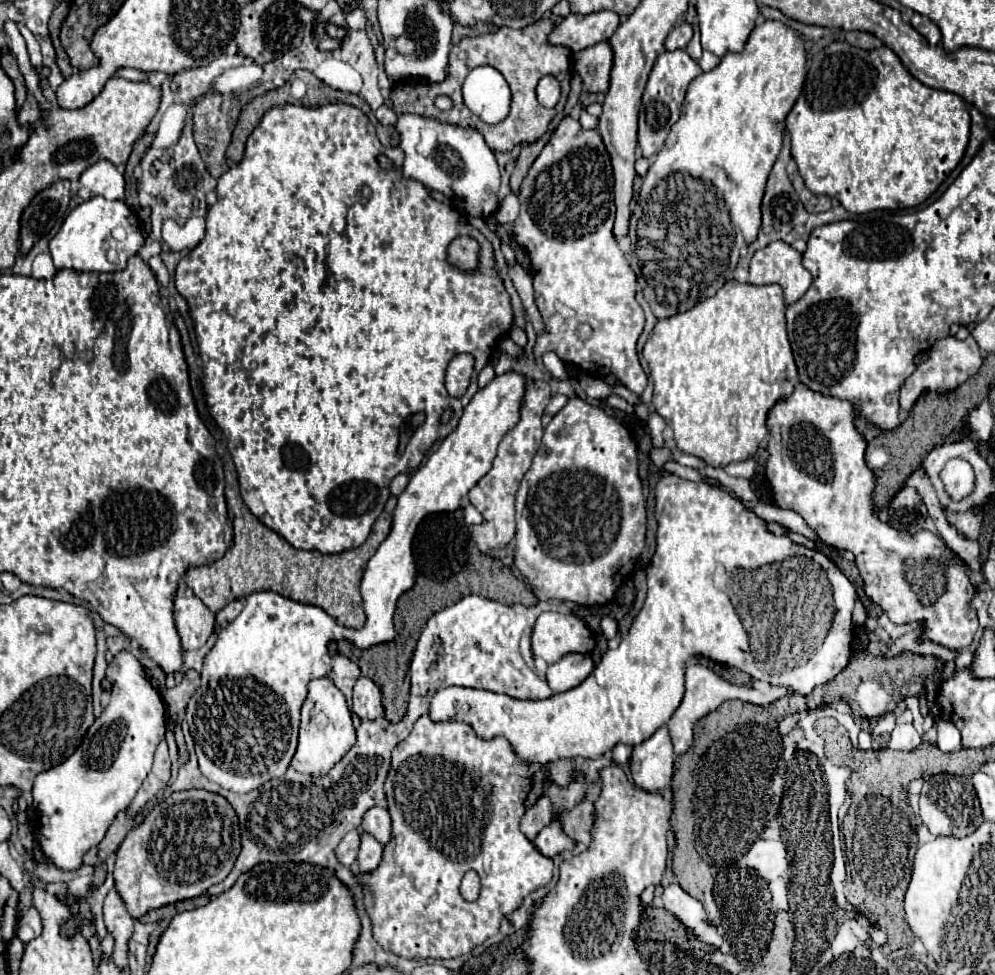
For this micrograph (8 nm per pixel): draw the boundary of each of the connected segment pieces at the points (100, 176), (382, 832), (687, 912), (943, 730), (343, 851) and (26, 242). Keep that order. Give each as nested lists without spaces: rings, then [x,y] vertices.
[[[95,162],[89,166],[79,178],[79,196],[89,200],[93,196],[103,196],[107,200],[123,200],[125,198],[125,180],[123,174],[111,162]]]
[[[379,806],[369,808],[363,816],[361,828],[363,832],[369,832],[371,836],[375,836],[381,844],[387,844],[391,840],[391,816],[387,808],[379,808]]]
[[[677,882],[669,884],[663,892],[663,906],[669,910],[673,916],[677,916],[683,926],[687,926],[699,940],[721,946],[721,936],[715,932],[715,926],[705,922],[705,908],[701,902],[691,898]]]
[[[939,720],[935,726],[937,726],[937,746],[943,752],[961,750],[961,732],[957,730],[957,726],[953,726],[947,720]]]
[[[351,830],[349,834],[345,834],[345,838],[339,842],[337,846],[337,858],[343,866],[351,866],[357,860],[357,850],[361,844],[361,832],[359,830]]]
[[[59,180],[31,200],[21,218],[21,254],[27,254],[31,246],[65,216],[71,199],[70,189],[69,180]]]

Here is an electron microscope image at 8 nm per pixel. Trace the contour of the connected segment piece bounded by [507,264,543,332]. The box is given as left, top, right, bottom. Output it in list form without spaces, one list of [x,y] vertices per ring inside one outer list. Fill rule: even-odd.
[[[507,264],[507,272],[509,272],[509,278],[513,280],[513,286],[517,288],[517,292],[523,300],[525,310],[531,314],[535,332],[543,332],[543,320],[541,320],[541,314],[533,302],[533,278],[531,278],[531,274],[527,270],[523,270],[519,264]]]

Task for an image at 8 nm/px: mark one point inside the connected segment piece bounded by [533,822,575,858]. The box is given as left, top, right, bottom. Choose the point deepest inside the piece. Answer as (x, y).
(551, 841)

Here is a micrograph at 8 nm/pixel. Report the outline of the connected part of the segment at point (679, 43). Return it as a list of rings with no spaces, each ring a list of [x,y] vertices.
[[[683,22],[683,24],[679,24],[679,26],[675,26],[675,28],[671,30],[671,34],[669,34],[667,40],[665,40],[665,48],[667,48],[669,52],[673,52],[673,50],[683,50],[683,48],[689,44],[691,36],[693,36],[691,24]]]

